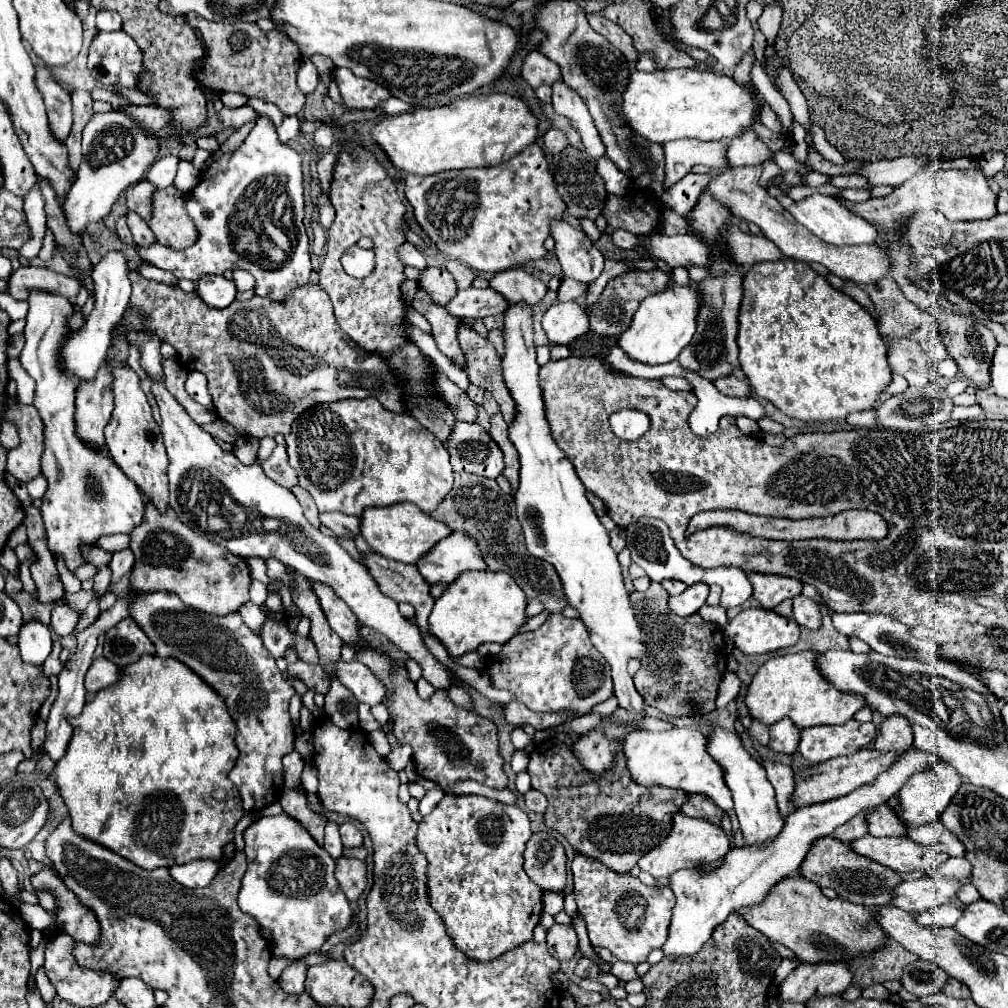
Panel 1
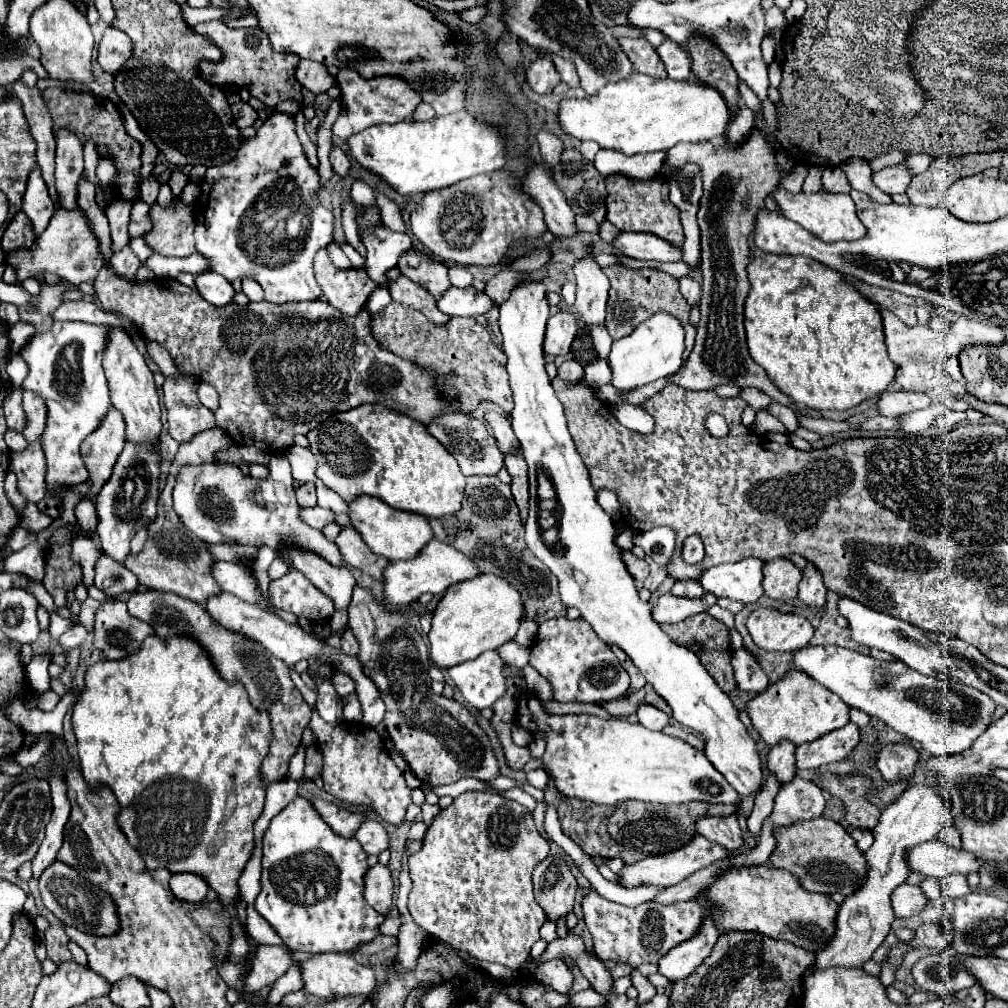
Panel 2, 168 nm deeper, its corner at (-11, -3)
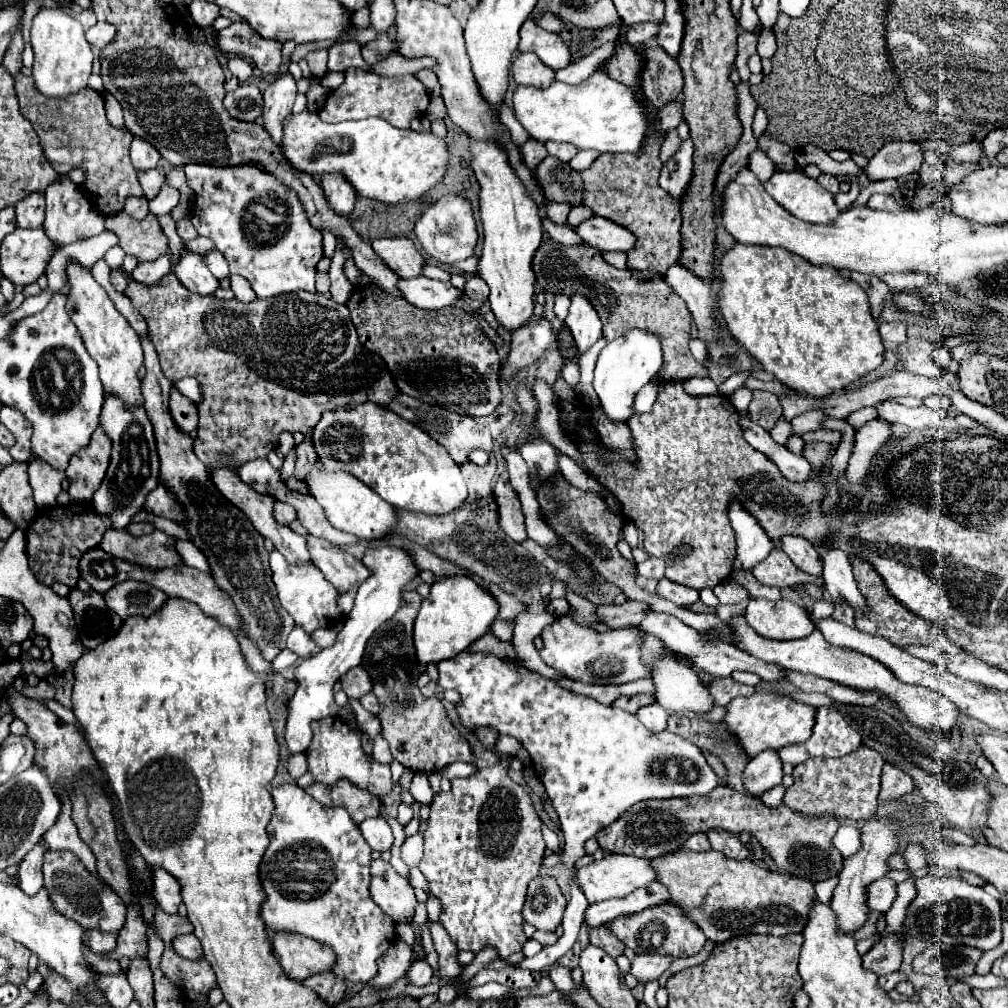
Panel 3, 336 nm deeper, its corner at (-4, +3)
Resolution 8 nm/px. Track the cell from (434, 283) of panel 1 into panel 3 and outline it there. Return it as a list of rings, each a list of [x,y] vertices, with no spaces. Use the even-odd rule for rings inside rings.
[[[376,238],[372,240],[372,250],[380,254],[382,262],[398,274],[398,278],[420,276],[424,266],[424,256],[418,252],[408,238]]]

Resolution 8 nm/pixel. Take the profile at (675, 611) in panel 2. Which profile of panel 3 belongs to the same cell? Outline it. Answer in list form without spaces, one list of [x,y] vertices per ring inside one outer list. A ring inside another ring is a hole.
[[[626,600],[620,606],[616,604],[596,606],[596,618],[608,628],[626,628],[626,626],[638,626],[644,618],[644,610],[650,610],[646,602]]]

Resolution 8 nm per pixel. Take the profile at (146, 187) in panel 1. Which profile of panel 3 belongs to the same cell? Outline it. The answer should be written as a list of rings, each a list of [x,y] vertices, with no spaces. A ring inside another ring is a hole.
[[[134,138],[132,144],[130,144],[130,158],[132,158],[132,164],[134,164],[136,170],[146,172],[146,170],[156,168],[160,154],[152,144],[144,142],[142,138]]]

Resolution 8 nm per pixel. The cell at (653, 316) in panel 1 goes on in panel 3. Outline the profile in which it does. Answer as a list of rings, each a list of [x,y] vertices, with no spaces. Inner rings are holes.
[[[630,330],[602,348],[594,370],[594,390],[598,394],[604,416],[612,424],[626,424],[632,418],[636,394],[640,392],[642,386],[654,380],[660,366],[662,366],[660,340],[644,330]]]

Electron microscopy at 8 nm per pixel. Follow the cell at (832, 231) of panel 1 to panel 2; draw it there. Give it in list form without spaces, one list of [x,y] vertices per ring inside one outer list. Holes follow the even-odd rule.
[[[775,190],[773,194],[775,202],[781,208],[781,214],[799,226],[803,226],[807,232],[817,236],[823,242],[851,242],[867,236],[867,228],[859,222],[855,202],[851,200],[849,194],[829,194],[829,192],[815,192],[815,194],[789,194],[785,190]]]

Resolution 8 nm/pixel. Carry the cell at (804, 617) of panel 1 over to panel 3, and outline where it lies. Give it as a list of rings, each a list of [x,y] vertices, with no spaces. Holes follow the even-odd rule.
[[[786,534],[780,538],[782,550],[790,556],[790,560],[804,572],[820,576],[822,574],[822,562],[818,558],[818,552],[814,548],[814,544],[802,536],[792,536]]]

